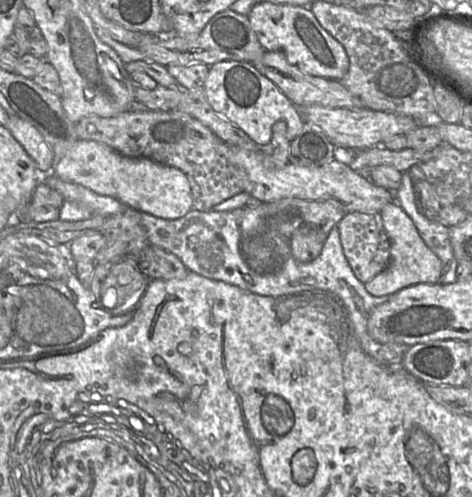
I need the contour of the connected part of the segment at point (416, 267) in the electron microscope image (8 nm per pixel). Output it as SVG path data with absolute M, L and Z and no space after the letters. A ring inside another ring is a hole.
M388 203L380 211L383 226L391 244L390 263L386 269L365 284L368 293L375 297L396 294L415 284L437 284L442 274L439 258L428 248L412 219L398 203Z

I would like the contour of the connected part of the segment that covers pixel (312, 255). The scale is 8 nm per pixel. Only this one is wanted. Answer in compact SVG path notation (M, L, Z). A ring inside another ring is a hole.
M301 227L288 239L293 257L301 263L315 260L321 254L323 242L327 237L322 230L310 229L313 227Z

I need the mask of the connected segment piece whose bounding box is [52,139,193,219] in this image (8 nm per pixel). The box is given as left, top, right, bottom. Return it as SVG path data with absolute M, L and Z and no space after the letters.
M78 139L52 171L61 180L80 184L97 194L113 197L132 209L156 217L178 219L193 209L191 187L180 169L149 158L124 156L102 142Z

